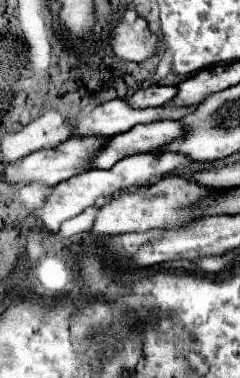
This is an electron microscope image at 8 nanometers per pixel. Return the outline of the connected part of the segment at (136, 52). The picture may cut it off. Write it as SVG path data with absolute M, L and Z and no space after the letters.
M138 17L132 25L122 21L112 33L112 51L126 61L144 61L152 57L152 53L146 49L146 35L148 23L142 17Z

